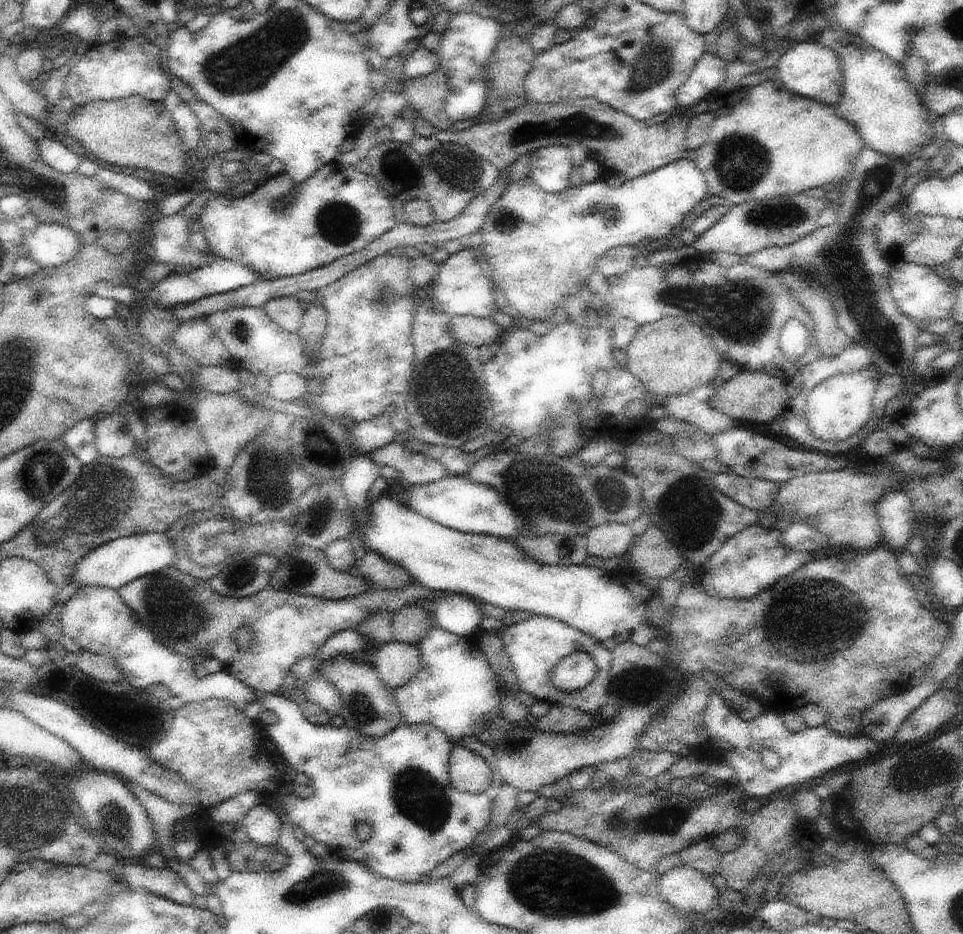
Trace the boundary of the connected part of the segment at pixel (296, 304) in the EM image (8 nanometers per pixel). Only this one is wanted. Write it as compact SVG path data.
M280 296L272 298L264 310L268 316L284 330L290 333L298 333L302 328L305 316L305 305L296 297Z

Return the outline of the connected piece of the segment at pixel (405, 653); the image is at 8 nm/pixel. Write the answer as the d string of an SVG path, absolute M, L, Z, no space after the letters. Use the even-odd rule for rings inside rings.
M388 642L374 655L375 670L390 689L400 688L422 667L419 648L414 644Z

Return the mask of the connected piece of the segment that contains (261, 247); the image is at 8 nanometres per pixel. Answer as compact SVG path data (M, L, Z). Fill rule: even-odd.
M335 161L322 166L298 188L294 180L286 172L282 172L274 177L268 177L265 182L257 185L254 192L243 198L231 199L222 195L210 198L199 220L204 228L210 252L215 258L242 262L258 270L258 274L262 274L266 280L274 280L305 274L320 266L332 264L342 256L364 250L368 244L372 244L374 240L378 240L397 226L394 215L392 198L386 196L374 176L360 172L356 166ZM294 190L296 194L286 202L286 206L278 208L276 200L286 198Z

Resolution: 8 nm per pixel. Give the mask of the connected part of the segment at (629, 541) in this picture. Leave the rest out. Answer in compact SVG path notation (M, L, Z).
M606 522L593 527L586 534L587 550L591 556L598 559L623 557L633 548L636 538L630 526L623 523Z

